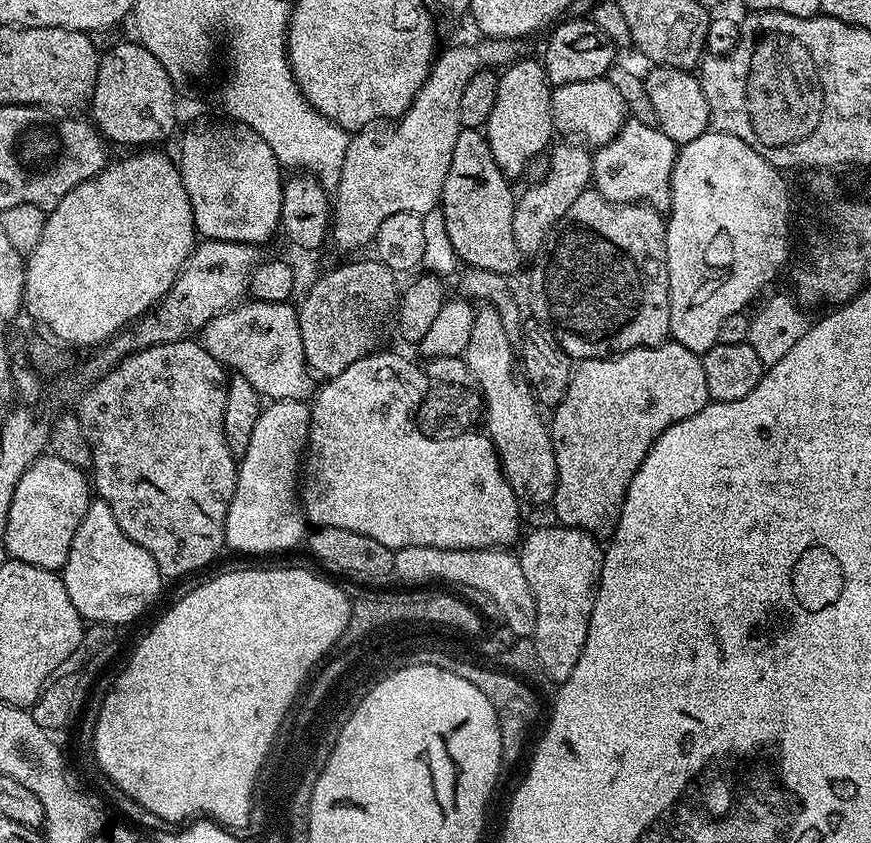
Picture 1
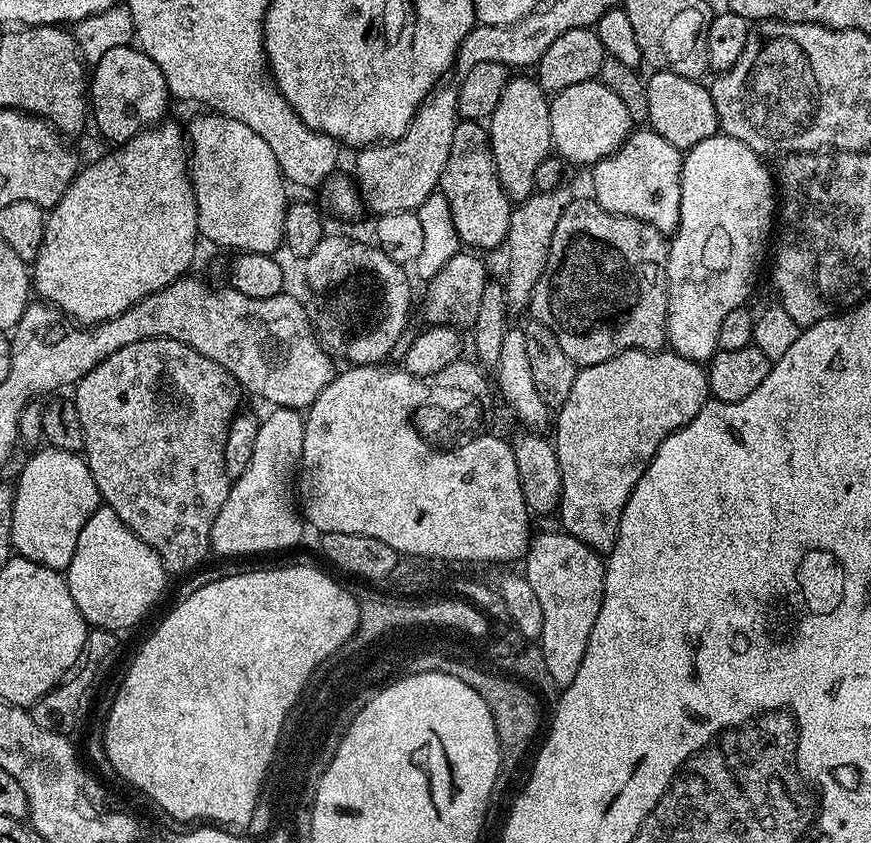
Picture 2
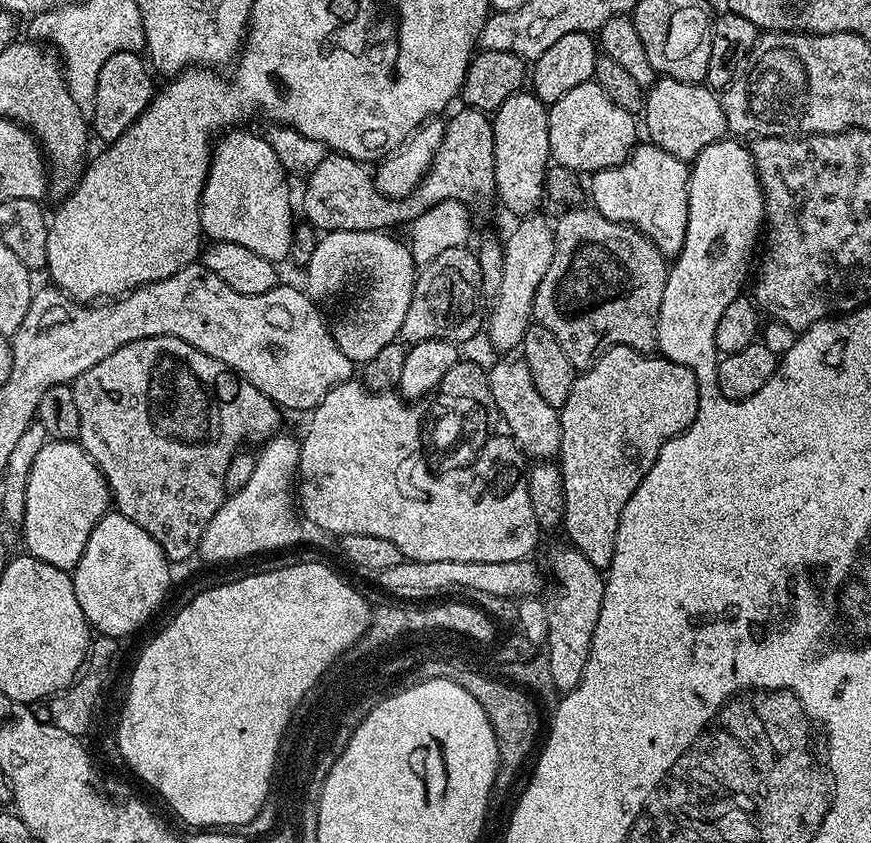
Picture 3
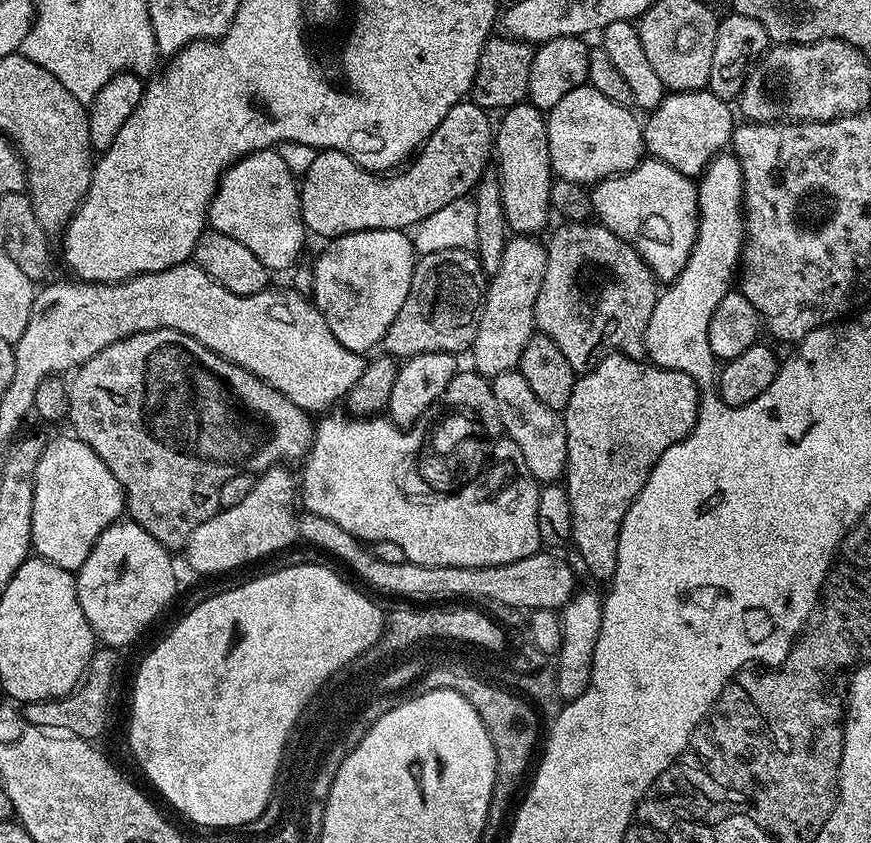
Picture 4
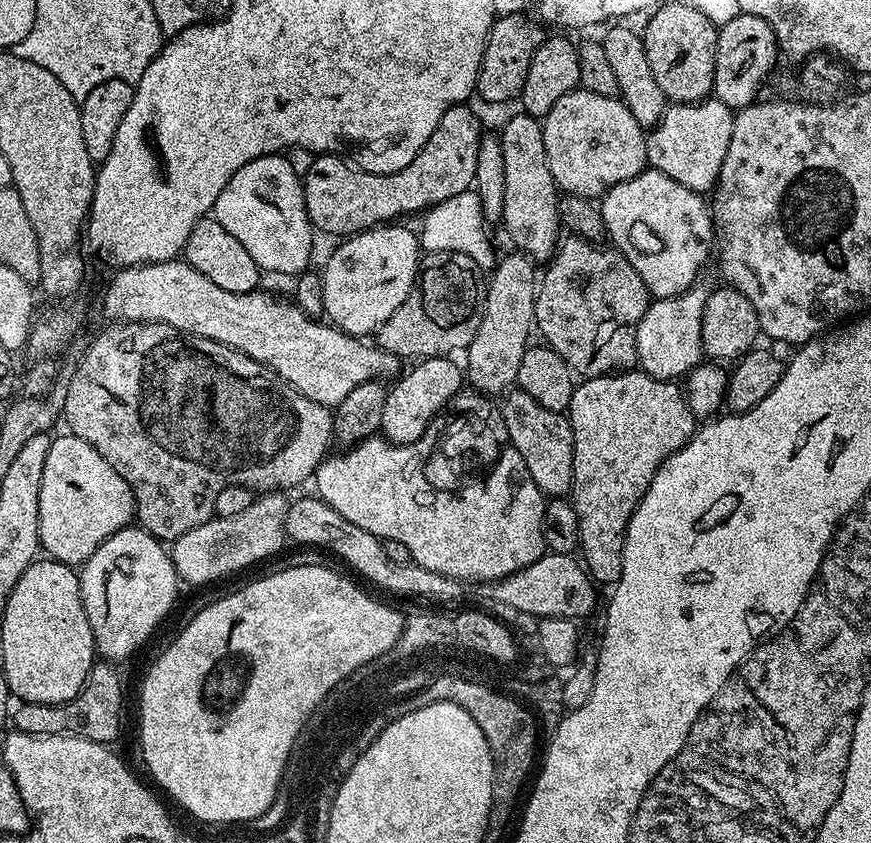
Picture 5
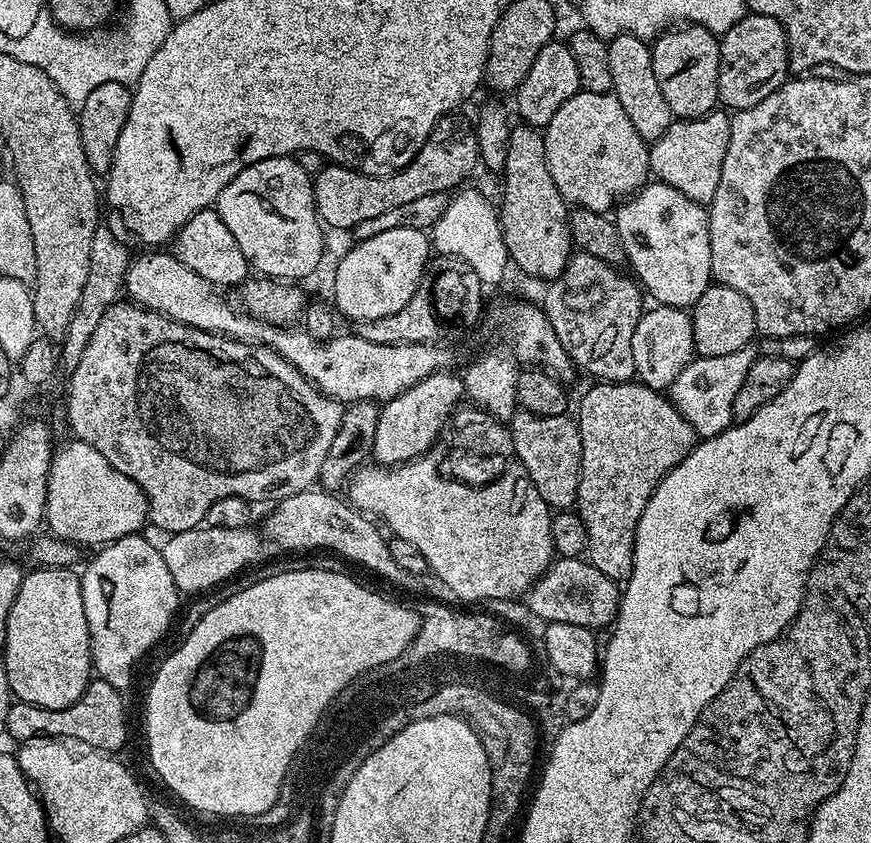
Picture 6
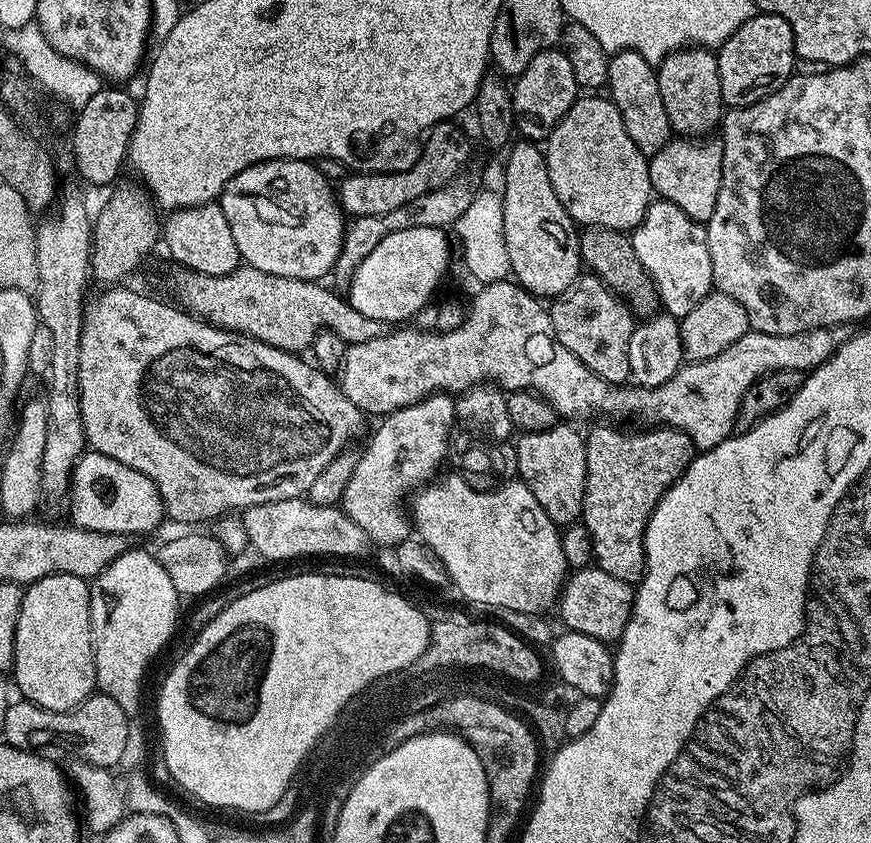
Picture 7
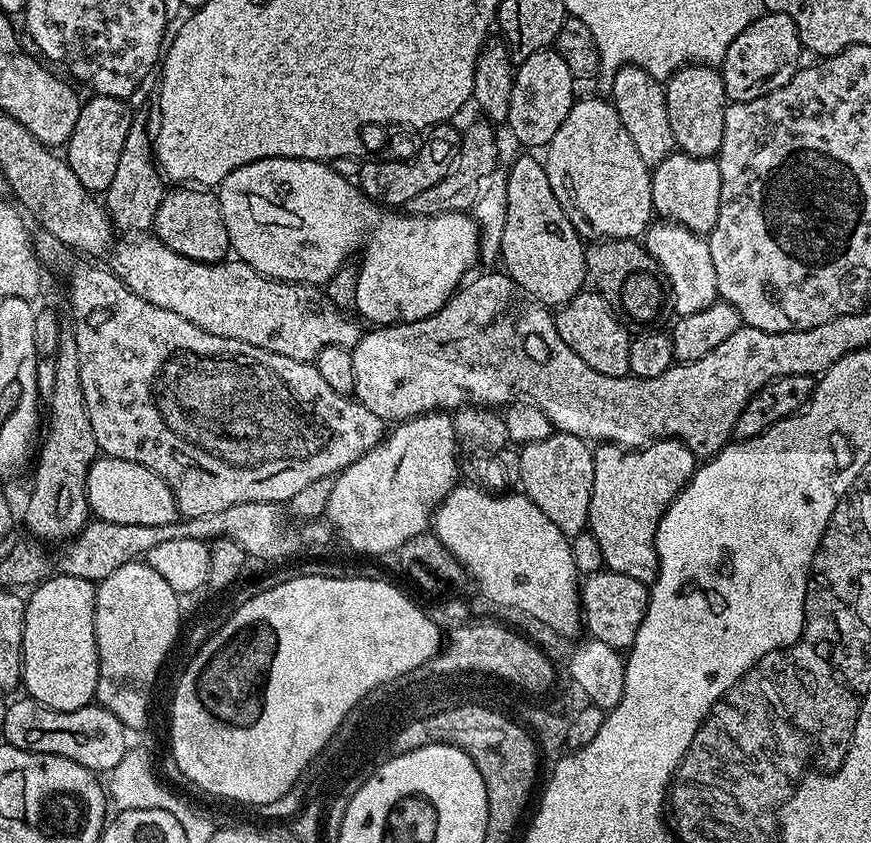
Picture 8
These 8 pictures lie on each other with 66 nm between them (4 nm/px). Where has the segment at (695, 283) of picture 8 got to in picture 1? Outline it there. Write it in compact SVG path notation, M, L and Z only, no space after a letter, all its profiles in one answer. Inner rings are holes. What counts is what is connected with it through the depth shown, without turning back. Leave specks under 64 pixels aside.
M631 118L625 119L616 131L616 135L592 152L592 184L595 191L601 192L605 198L615 204L639 202L649 204L657 210L667 209L672 202L672 171L677 151L678 145L670 138L666 138L664 131L657 128L655 124L638 122Z

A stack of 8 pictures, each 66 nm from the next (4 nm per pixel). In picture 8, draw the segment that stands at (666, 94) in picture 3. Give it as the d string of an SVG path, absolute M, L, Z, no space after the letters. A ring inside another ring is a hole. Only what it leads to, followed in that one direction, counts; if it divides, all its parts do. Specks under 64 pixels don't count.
M674 150L662 163L651 169L652 207L655 215L667 218L671 223L681 224L691 232L707 234L718 222L722 178L720 166L715 159L706 156L688 156Z

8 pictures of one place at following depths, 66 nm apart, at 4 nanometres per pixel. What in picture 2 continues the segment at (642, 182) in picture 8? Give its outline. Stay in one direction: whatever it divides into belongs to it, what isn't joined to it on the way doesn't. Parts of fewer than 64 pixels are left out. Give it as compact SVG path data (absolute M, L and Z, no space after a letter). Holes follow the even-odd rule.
M599 79L578 82L578 86L566 86L566 90L551 97L548 109L555 155L569 165L597 164L602 158L618 151L634 128L626 105L619 100L618 94L614 94L614 90L601 84Z

